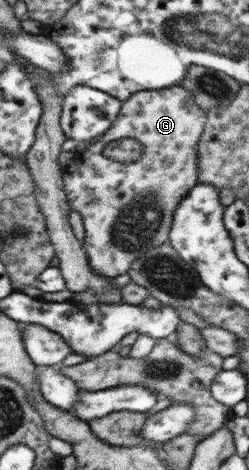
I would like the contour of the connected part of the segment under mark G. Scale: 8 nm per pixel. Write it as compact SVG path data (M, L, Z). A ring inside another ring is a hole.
M180 84L149 91L140 91L122 105L122 116L114 120L114 125L102 136L101 140L89 145L87 149L75 155L73 171L64 171L63 183L67 202L72 209L82 215L85 230L84 244L90 269L95 274L114 278L127 274L140 255L148 249L160 246L169 240L169 232L172 230L174 211L178 203L182 202L190 189L196 186L196 142L204 130L206 114L194 104L194 96L188 89ZM118 139L136 139L144 145L144 152L140 160L124 164L112 157L107 157L105 147L109 142Z

